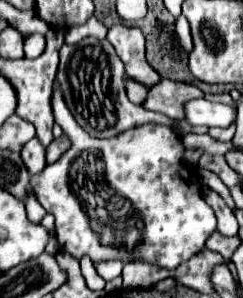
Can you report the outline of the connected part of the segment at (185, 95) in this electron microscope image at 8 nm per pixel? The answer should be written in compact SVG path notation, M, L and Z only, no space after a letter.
M162 79L148 93L148 99L146 99L144 107L148 111L168 115L170 119L184 119L184 103L188 103L192 99L198 99L198 97L204 97L204 93L196 85Z

